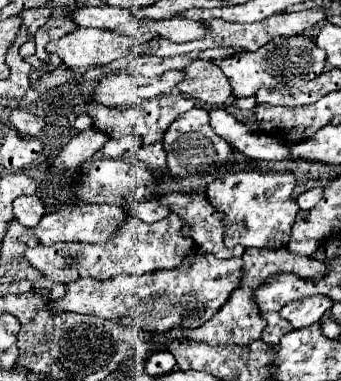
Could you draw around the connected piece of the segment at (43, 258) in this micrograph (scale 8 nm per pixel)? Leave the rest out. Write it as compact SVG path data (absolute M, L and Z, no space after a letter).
M170 214L164 220L158 220L154 224L138 222L136 234L130 236L118 236L114 242L106 244L84 244L84 242L68 242L68 244L54 244L54 246L34 246L26 250L26 260L40 270L46 278L52 282L74 282L78 278L94 278L94 280L108 280L120 274L144 274L152 270L170 270L184 262L188 254L196 250L192 238L182 236L182 218L178 214Z

